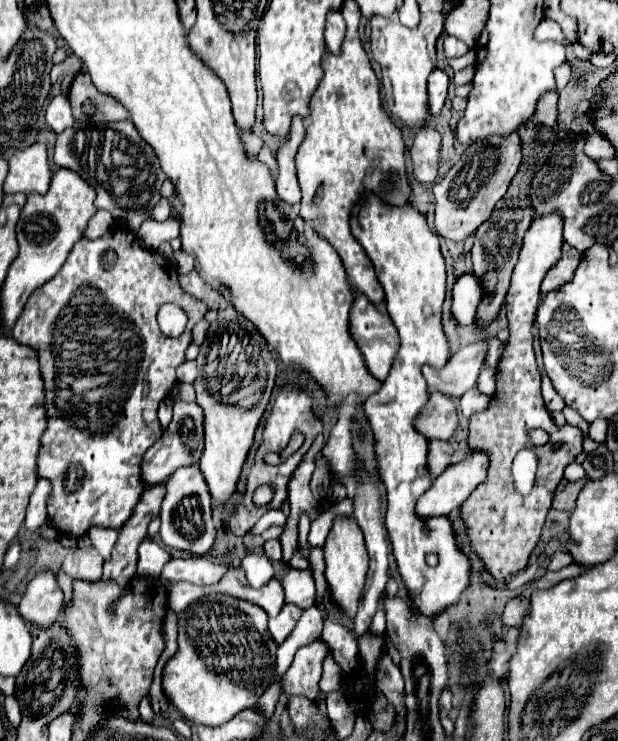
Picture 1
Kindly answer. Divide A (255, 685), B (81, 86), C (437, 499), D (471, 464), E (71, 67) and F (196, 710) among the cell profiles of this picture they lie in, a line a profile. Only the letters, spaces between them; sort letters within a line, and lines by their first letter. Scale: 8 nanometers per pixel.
A F
B
C D
E

